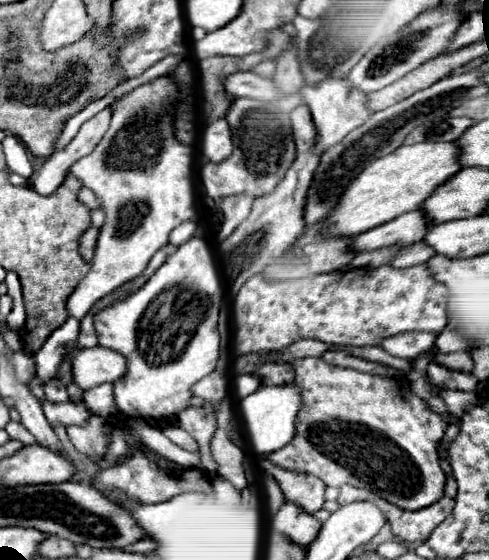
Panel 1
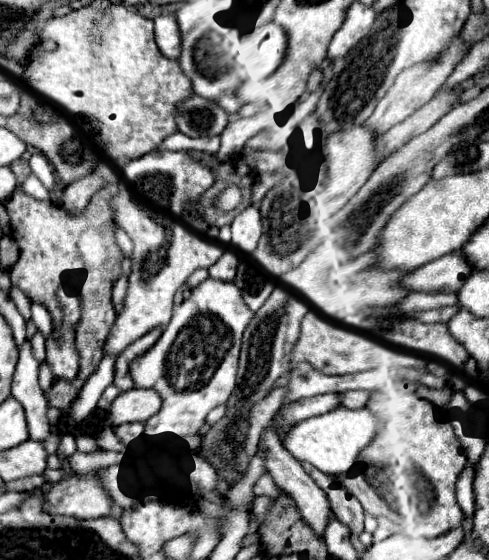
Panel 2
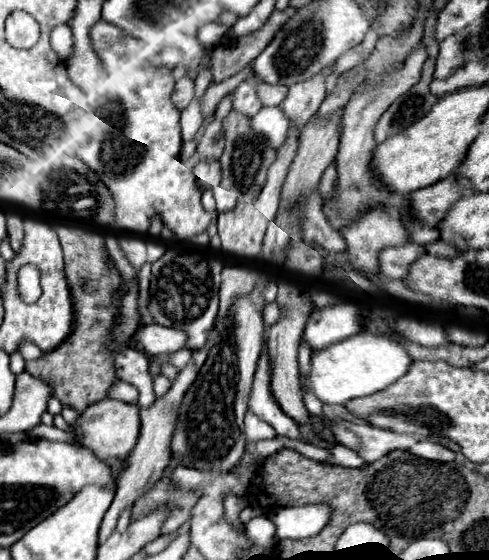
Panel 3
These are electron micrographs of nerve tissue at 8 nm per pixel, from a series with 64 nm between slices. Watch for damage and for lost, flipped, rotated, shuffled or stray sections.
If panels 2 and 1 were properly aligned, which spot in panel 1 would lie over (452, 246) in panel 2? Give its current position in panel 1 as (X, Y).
(421, 200)

